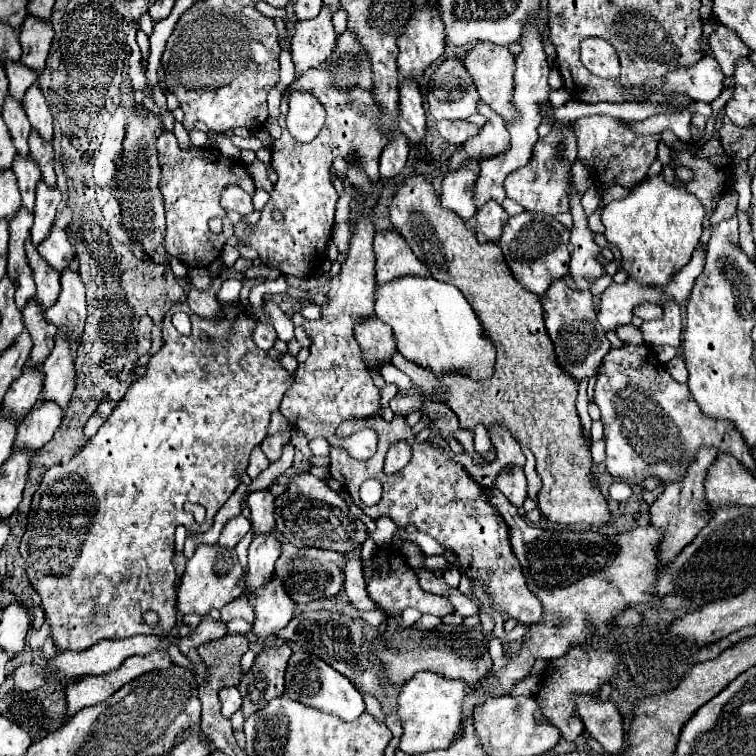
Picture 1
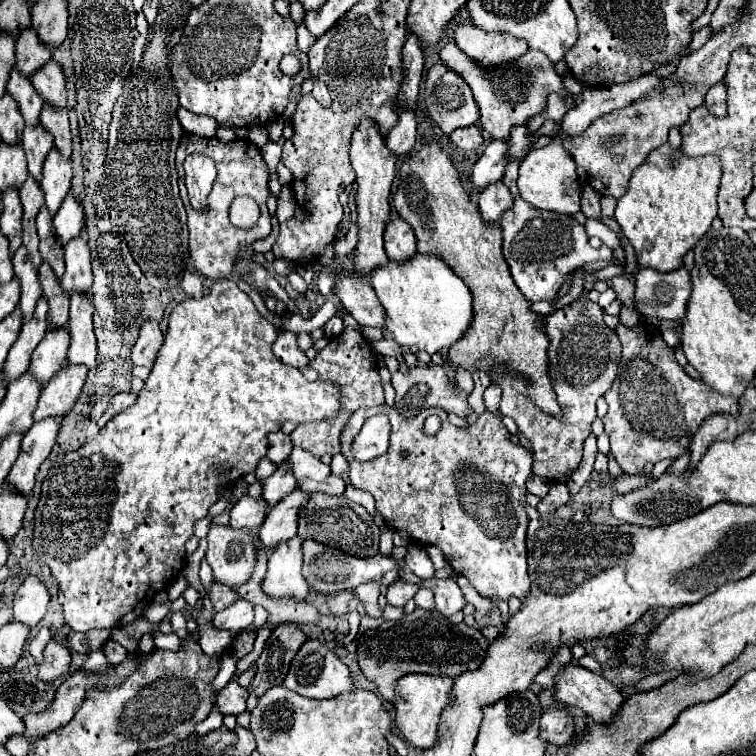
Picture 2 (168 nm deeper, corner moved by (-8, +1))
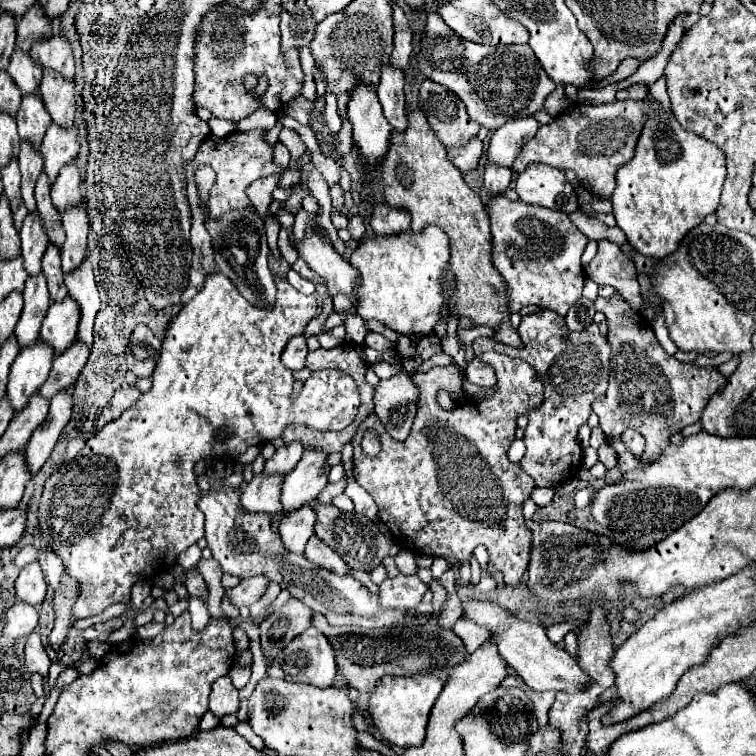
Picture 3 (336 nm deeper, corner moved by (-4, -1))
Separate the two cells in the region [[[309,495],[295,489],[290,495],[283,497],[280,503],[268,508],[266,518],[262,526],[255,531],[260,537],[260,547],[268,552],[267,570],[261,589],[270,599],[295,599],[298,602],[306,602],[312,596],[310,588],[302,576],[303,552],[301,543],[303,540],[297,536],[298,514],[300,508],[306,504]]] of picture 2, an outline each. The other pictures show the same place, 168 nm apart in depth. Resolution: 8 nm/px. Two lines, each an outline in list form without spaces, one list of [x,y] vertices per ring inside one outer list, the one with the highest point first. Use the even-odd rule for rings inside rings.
[[[295,489],[290,495],[283,497],[280,503],[268,508],[262,526],[255,531],[260,537],[260,547],[272,552],[280,543],[297,536],[298,514],[306,504],[309,495]]]
[[[295,536],[268,553],[266,576],[262,580],[261,589],[270,599],[306,602],[312,596],[301,572],[302,542],[299,536]]]

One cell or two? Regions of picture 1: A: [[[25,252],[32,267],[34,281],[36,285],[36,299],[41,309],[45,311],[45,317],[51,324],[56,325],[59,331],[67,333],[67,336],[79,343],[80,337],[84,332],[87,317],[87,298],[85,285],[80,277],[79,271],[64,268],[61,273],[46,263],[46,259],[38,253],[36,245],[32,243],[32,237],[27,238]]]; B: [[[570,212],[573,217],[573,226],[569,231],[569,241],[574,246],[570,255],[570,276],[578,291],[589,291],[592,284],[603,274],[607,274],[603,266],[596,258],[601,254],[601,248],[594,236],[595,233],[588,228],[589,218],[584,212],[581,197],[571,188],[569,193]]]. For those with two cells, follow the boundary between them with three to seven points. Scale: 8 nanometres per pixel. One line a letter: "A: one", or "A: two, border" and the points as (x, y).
A: two, border (60, 273), (59, 293), (55, 302), (45, 311)
B: one

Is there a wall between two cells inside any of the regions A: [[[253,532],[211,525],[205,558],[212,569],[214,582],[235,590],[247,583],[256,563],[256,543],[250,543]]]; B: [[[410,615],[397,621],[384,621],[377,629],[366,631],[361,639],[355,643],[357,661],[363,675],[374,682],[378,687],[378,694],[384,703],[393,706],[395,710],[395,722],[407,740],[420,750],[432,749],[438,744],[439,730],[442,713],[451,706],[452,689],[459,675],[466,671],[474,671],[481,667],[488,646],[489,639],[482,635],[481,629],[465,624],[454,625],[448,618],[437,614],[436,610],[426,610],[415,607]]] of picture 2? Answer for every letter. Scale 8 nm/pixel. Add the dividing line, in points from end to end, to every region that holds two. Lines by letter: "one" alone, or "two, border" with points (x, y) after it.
A: one
B: two, border (454, 680), (447, 675), (440, 674), (405, 674), (395, 685), (393, 705)

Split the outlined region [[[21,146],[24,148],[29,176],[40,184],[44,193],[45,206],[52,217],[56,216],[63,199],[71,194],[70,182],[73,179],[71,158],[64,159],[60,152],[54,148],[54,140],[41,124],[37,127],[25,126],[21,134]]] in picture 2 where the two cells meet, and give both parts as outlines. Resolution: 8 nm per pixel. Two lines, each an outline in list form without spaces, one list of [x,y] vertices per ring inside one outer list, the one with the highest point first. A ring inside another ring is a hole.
[[[41,124],[37,127],[25,126],[21,134],[21,146],[24,148],[29,176],[41,183],[42,168],[49,151],[54,148],[54,140]]]
[[[52,148],[44,161],[41,183],[39,183],[44,193],[45,206],[52,217],[56,216],[63,199],[71,194],[72,179],[71,158],[64,159],[56,148]]]

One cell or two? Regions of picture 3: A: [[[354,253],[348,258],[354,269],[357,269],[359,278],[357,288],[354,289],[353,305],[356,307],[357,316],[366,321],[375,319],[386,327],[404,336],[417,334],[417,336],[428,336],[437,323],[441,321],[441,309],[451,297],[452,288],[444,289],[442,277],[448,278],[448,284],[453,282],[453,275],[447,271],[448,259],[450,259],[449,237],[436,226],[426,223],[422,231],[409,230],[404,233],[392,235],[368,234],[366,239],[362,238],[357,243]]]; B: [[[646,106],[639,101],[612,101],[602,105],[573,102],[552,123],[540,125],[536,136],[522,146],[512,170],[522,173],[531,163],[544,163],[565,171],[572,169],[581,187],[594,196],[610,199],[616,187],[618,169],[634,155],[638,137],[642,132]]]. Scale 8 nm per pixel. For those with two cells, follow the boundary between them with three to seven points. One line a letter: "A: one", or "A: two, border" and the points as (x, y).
A: one
B: one

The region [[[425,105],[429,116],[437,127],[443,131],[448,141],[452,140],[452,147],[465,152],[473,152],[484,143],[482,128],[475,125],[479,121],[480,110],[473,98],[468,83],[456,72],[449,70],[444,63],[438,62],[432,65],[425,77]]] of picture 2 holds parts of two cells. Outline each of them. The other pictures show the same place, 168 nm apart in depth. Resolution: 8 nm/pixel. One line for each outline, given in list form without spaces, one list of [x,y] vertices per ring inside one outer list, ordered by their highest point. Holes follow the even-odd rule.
[[[438,62],[432,65],[425,77],[425,105],[429,116],[437,127],[443,131],[444,137],[448,138],[454,130],[459,128],[471,127],[479,121],[480,110],[473,98],[468,83],[456,72],[449,70],[444,63]]]
[[[476,125],[471,127],[459,128],[454,130],[452,134],[448,136],[448,141],[452,140],[452,147],[465,152],[473,152],[484,143],[484,137],[482,137],[482,128]]]

